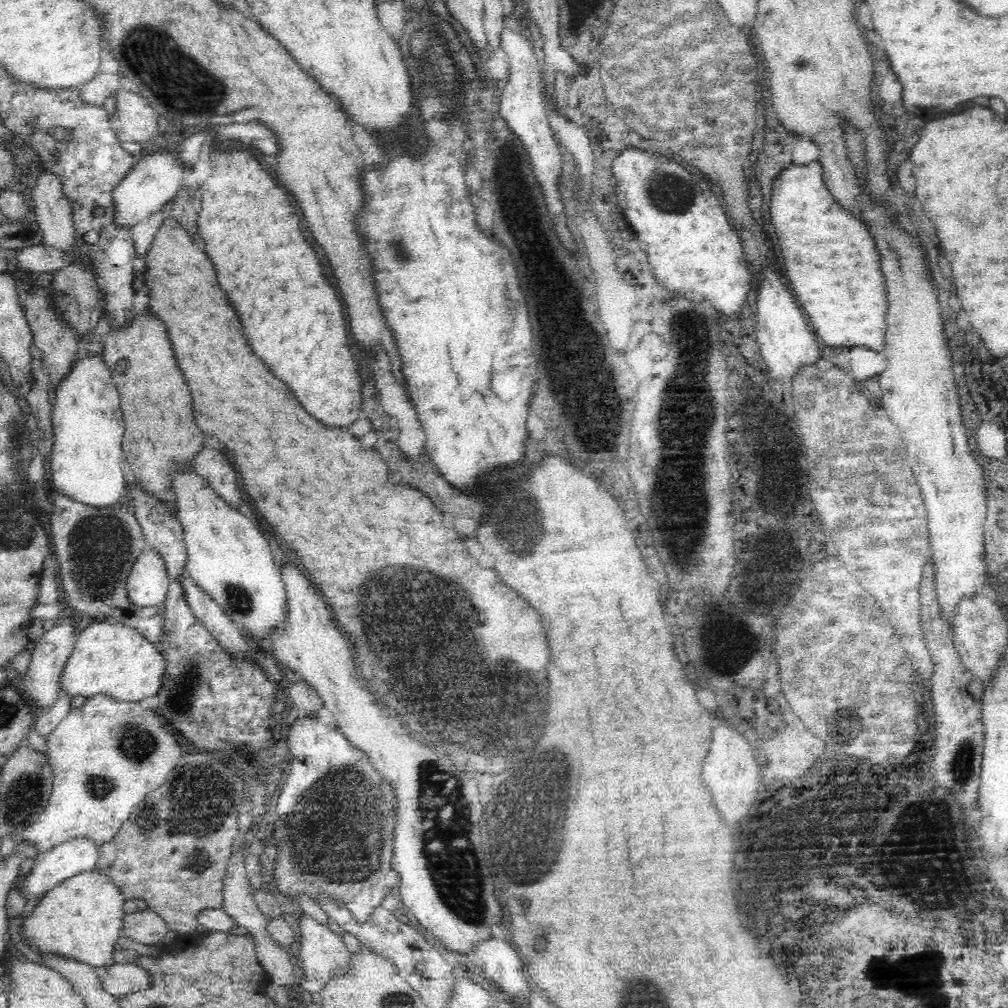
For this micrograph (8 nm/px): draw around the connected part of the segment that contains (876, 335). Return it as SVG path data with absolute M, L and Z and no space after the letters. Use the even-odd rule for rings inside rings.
M816 161L782 170L772 182L770 202L770 216L780 238L786 276L794 288L794 294L798 296L800 306L814 322L818 336L828 346L862 346L883 352L888 301L880 254L870 232L858 220L848 216L848 212L838 208L838 204L834 204L822 178L821 164Z

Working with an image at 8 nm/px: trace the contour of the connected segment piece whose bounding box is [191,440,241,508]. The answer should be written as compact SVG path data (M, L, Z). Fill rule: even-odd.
M206 440L206 446L198 450L191 464L198 474L208 478L210 487L222 496L226 503L230 503L232 507L240 507L241 496L238 494L238 484L236 484L238 478L236 470L220 448L210 446Z

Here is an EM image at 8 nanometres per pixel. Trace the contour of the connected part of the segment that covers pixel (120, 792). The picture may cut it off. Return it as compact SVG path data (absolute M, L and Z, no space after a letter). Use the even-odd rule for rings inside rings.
M100 694L87 698L86 703L71 712L46 737L48 756L54 776L54 792L40 818L22 832L19 841L31 844L38 852L45 851L54 845L74 836L90 836L90 839L99 846L108 840L114 839L122 822L130 816L132 808L160 784L164 784L168 772L176 768L180 758L184 755L184 748L172 732L168 732L164 718L154 714L154 710L143 710L139 702L120 701L112 694ZM96 782L106 784L108 790L102 796L94 796L90 792L92 784Z

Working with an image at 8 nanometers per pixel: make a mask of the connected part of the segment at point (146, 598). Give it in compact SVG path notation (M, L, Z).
M146 546L138 555L129 572L126 590L130 601L141 607L153 608L166 600L169 578L158 551Z

